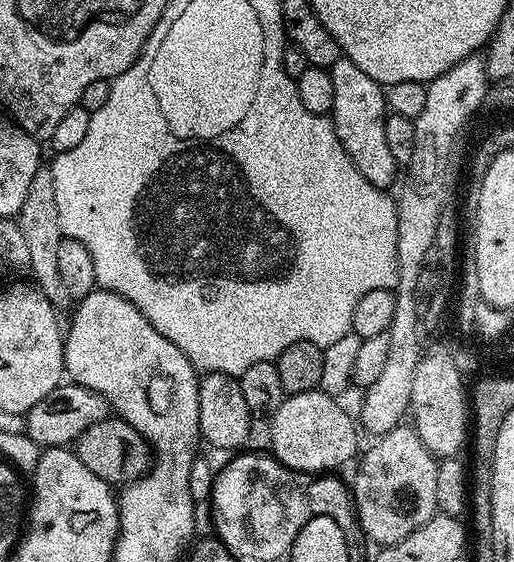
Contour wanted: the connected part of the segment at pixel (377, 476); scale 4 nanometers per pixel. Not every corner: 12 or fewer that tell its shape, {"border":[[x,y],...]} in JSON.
{"border":[[411,426],[358,457],[364,537],[401,542],[437,514],[439,460]]}

